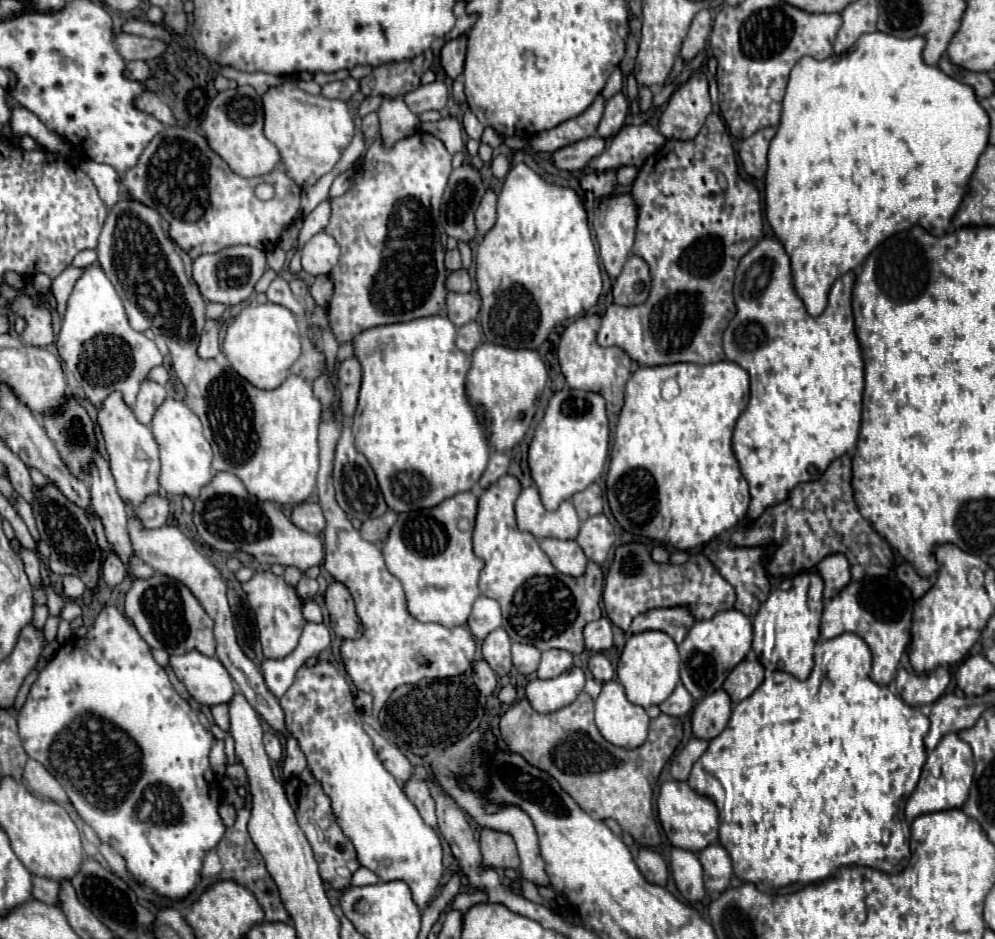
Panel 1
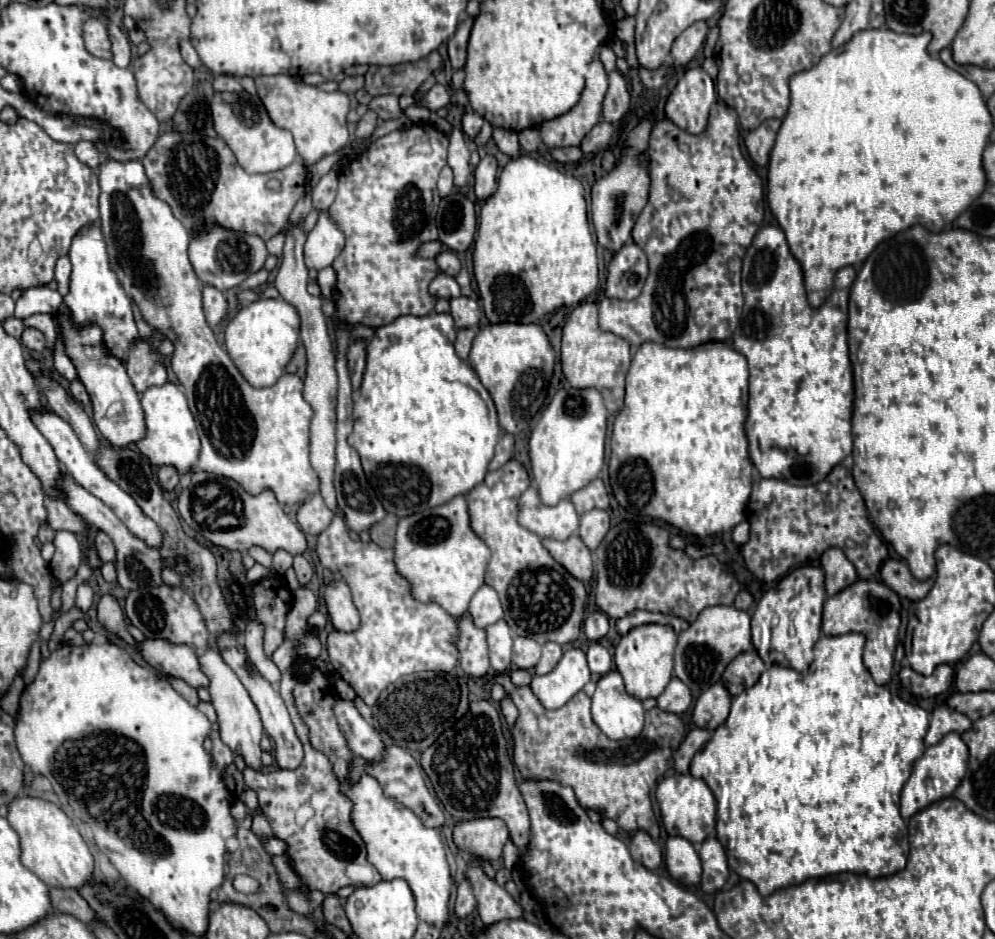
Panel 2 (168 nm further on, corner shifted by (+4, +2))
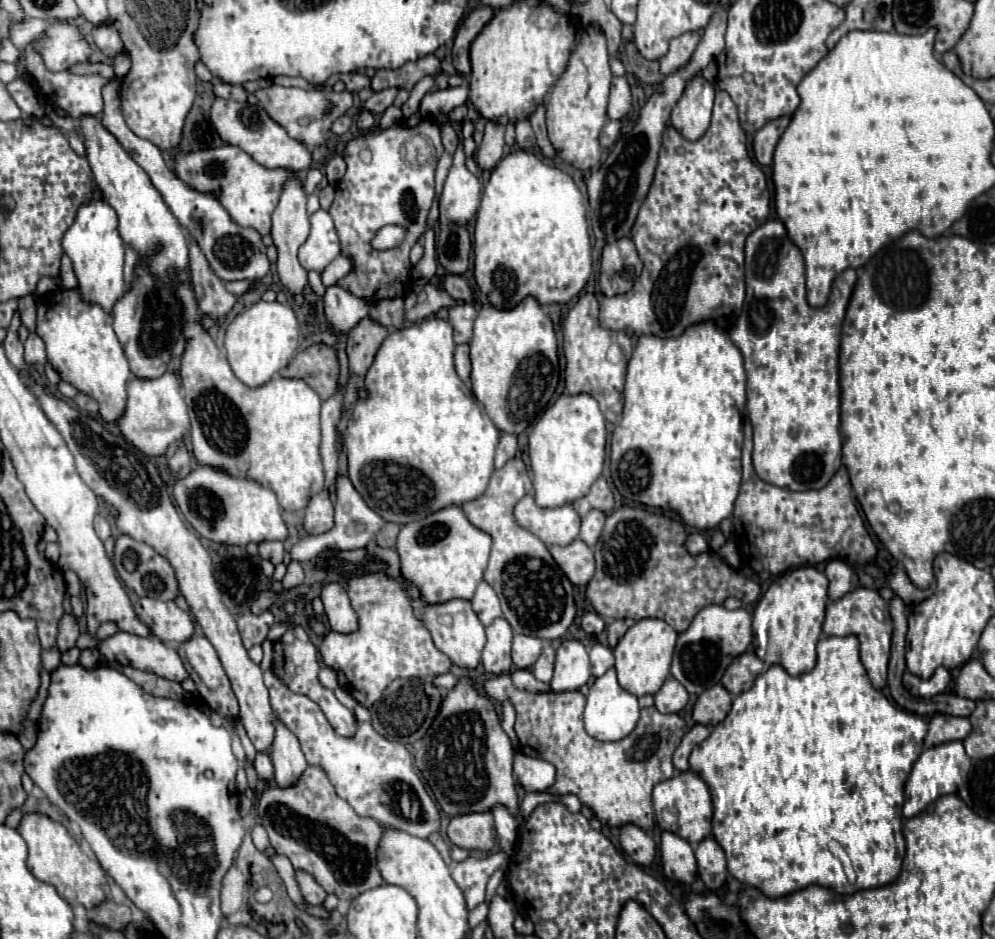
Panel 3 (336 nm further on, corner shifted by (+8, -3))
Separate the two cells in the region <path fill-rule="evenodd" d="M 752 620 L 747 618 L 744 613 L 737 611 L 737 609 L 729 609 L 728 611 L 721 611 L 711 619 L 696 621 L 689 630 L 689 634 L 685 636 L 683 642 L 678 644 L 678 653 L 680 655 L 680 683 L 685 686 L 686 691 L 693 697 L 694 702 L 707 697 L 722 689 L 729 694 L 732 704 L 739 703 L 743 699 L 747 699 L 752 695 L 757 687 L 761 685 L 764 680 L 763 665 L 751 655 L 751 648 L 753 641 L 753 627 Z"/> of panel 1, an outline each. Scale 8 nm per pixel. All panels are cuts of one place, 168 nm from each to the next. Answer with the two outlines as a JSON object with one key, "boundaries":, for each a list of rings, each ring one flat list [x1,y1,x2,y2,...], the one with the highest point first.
{"boundaries":[[[735,608,721,611,711,619,695,620,689,634,681,644,678,644,680,683,685,686,686,691,689,691,695,703,722,689,729,672,751,655,753,641,751,622,750,618]],[[749,656,729,672,722,688,729,694,733,705,747,699,757,690,764,680,764,671,763,665,753,656]]]}

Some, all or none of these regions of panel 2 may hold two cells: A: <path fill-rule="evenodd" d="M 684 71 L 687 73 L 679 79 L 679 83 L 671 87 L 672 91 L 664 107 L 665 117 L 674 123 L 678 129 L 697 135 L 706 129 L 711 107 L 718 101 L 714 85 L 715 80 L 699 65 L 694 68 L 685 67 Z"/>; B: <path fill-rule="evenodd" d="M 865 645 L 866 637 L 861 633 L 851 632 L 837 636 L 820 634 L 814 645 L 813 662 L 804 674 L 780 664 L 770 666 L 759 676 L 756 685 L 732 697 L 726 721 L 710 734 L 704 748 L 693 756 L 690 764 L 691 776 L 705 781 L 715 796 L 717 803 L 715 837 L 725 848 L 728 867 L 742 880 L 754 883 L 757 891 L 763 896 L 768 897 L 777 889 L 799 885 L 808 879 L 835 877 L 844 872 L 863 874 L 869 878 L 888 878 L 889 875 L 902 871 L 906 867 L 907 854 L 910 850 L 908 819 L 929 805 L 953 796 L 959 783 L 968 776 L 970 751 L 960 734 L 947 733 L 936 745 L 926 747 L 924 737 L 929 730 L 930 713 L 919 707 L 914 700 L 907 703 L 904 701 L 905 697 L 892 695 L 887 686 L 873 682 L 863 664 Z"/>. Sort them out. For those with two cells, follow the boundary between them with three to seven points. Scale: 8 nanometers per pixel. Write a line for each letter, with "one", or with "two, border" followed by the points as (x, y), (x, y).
A: one
B: two, border (926, 747), (914, 762), (912, 771), (900, 790), (899, 814), (906, 822)

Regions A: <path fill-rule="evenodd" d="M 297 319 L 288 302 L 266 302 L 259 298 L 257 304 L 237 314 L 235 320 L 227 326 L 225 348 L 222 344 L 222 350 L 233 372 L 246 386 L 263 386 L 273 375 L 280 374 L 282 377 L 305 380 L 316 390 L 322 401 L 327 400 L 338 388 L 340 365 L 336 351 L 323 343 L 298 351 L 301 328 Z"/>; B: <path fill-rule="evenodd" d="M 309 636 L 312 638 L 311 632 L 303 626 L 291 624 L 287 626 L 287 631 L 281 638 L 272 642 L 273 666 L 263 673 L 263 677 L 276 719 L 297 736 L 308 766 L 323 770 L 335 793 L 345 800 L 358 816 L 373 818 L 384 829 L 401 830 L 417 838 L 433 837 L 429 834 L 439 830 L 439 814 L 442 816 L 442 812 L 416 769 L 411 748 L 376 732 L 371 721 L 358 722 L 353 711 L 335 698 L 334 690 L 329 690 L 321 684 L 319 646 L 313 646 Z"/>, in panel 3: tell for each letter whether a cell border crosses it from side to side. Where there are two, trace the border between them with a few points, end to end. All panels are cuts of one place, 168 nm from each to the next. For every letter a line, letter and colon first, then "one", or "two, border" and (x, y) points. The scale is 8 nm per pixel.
A: two, border (298, 351), (288, 363), (279, 373)
B: two, border (272, 669), (291, 689), (308, 695), (319, 706), (337, 733), (351, 734), (355, 719)

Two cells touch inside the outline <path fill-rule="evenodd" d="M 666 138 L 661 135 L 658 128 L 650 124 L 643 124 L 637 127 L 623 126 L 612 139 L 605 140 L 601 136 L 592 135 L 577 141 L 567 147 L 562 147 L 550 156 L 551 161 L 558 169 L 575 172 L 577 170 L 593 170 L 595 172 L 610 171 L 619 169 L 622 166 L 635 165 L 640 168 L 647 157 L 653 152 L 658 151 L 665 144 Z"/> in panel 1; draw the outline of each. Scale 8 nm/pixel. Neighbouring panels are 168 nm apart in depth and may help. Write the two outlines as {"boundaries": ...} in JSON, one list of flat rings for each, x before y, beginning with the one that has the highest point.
{"boundaries":[[[650,124,623,126,617,135,609,140,603,153,589,161,586,169,604,172,617,170,624,165,640,168,649,155,665,144,665,140,658,128]],[[597,134,592,135,567,147,562,147,559,151,555,151,550,159,558,169,568,172,585,171,589,161,603,153,607,144,609,144,609,141,605,138,597,136]]]}

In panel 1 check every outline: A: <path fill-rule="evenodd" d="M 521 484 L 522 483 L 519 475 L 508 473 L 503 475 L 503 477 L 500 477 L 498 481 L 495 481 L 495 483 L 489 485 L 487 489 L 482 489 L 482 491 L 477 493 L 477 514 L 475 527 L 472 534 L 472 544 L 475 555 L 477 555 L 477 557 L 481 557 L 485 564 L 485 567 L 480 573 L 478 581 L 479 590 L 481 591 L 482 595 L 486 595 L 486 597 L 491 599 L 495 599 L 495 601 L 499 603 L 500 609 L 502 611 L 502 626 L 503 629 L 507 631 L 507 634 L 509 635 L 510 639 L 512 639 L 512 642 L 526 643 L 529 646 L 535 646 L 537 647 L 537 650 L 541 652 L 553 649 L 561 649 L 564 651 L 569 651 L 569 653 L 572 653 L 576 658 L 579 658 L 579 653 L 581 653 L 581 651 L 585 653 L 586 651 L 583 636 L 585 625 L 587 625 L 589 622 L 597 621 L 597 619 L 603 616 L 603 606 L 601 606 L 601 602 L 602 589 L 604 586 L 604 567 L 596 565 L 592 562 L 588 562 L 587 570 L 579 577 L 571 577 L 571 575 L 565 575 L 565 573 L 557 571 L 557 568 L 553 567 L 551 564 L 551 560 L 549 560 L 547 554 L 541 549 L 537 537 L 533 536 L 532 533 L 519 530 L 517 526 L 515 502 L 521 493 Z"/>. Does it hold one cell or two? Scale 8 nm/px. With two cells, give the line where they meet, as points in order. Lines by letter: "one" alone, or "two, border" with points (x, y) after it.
A: one

